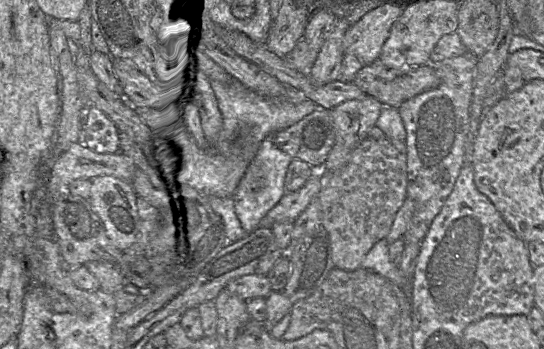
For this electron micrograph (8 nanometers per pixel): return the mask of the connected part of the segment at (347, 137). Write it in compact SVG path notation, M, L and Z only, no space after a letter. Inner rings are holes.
M375 98L347 100L330 110L335 144L353 149L376 126L383 105Z

